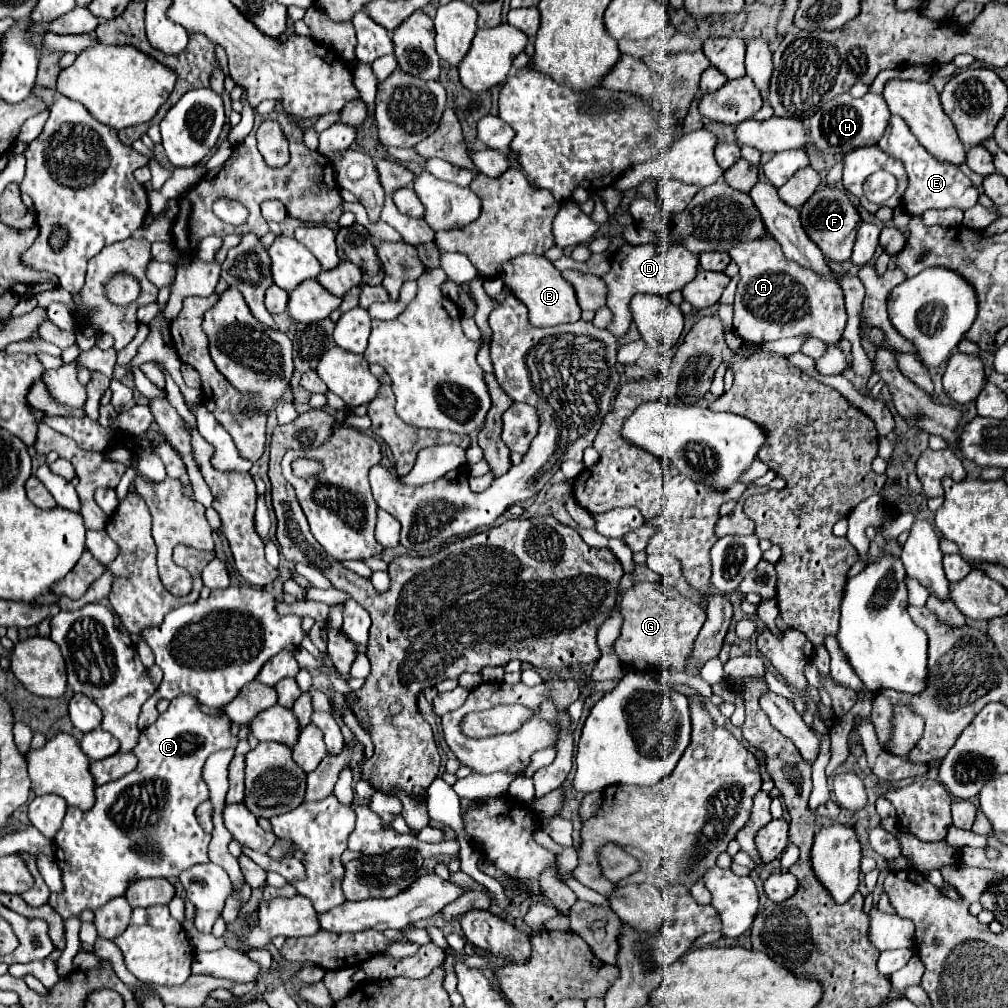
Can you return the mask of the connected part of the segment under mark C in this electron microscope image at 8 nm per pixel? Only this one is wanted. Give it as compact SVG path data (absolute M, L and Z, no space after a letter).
M180 695L180 697L172 699L172 701L170 701L170 707L168 707L164 713L160 713L158 719L156 719L150 727L146 727L146 729L140 733L138 745L136 745L134 751L132 751L132 753L138 757L138 767L136 767L132 773L128 773L128 775L124 775L124 777L120 777L120 779L116 779L116 781L110 781L110 783L106 783L106 785L102 785L102 787L96 787L96 805L94 805L90 811L82 813L82 811L76 809L76 807L68 807L66 817L64 817L64 823L62 823L62 829L60 829L60 831L56 833L56 837L54 837L54 847L56 847L56 853L54 853L54 855L56 855L56 863L58 863L60 871L62 871L64 889L62 889L60 893L50 893L50 905L52 905L64 919L80 917L80 913L82 913L84 909L96 911L98 907L106 905L110 899L120 897L122 893L126 893L128 885L134 883L134 881L138 881L138 879L144 879L144 877L164 877L164 879L168 879L168 877L178 877L180 871L184 871L184 869L188 869L188 867L192 867L192 865L196 865L196 863L208 863L208 843L210 843L210 835L198 825L194 811L196 811L196 807L198 807L200 803L204 803L204 801L208 799L208 795L210 795L210 793L208 793L208 787L206 787L206 783L204 783L204 779L202 779L202 767L204 767L206 759L208 759L212 753L220 751L220 749L236 749L236 745L238 745L238 737L230 733L230 725L232 725L232 723L230 723L230 719L226 719L224 713L220 713L220 715L206 715L204 711L200 711L196 699L190 697L190 695Z

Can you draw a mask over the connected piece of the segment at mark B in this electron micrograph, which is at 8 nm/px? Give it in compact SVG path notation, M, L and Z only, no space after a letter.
M520 255L506 263L502 273L504 283L514 291L514 295L528 307L530 323L534 327L552 327L560 323L574 323L580 319L580 307L576 303L574 289L562 279L560 271L544 255Z

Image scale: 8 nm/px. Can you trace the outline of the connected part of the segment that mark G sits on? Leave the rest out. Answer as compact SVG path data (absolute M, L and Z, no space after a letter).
M648 581L634 583L628 591L624 591L618 607L624 623L612 651L624 665L634 667L636 671L648 671L650 667L680 671L684 667L692 643L706 621L706 611L702 607L694 607L694 603L682 597L676 587L664 587L662 583Z

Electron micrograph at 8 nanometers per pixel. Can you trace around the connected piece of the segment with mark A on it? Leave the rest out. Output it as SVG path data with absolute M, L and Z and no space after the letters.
M756 239L756 241L748 241L748 243L738 243L728 253L734 259L734 263L740 267L740 281L738 281L736 299L734 299L734 331L736 331L736 335L742 337L744 341L756 343L756 345L762 345L766 341L784 339L784 337L798 337L798 335L818 337L834 347L828 347L824 357L815 360L816 369L824 375L842 373L846 369L848 361L844 359L836 341L840 341L840 337L844 333L848 315L844 309L844 295L842 295L840 285L830 279L820 279L810 269L804 269L798 263L786 259L786 255L782 255L782 247L778 247L778 243L774 243L774 239Z

